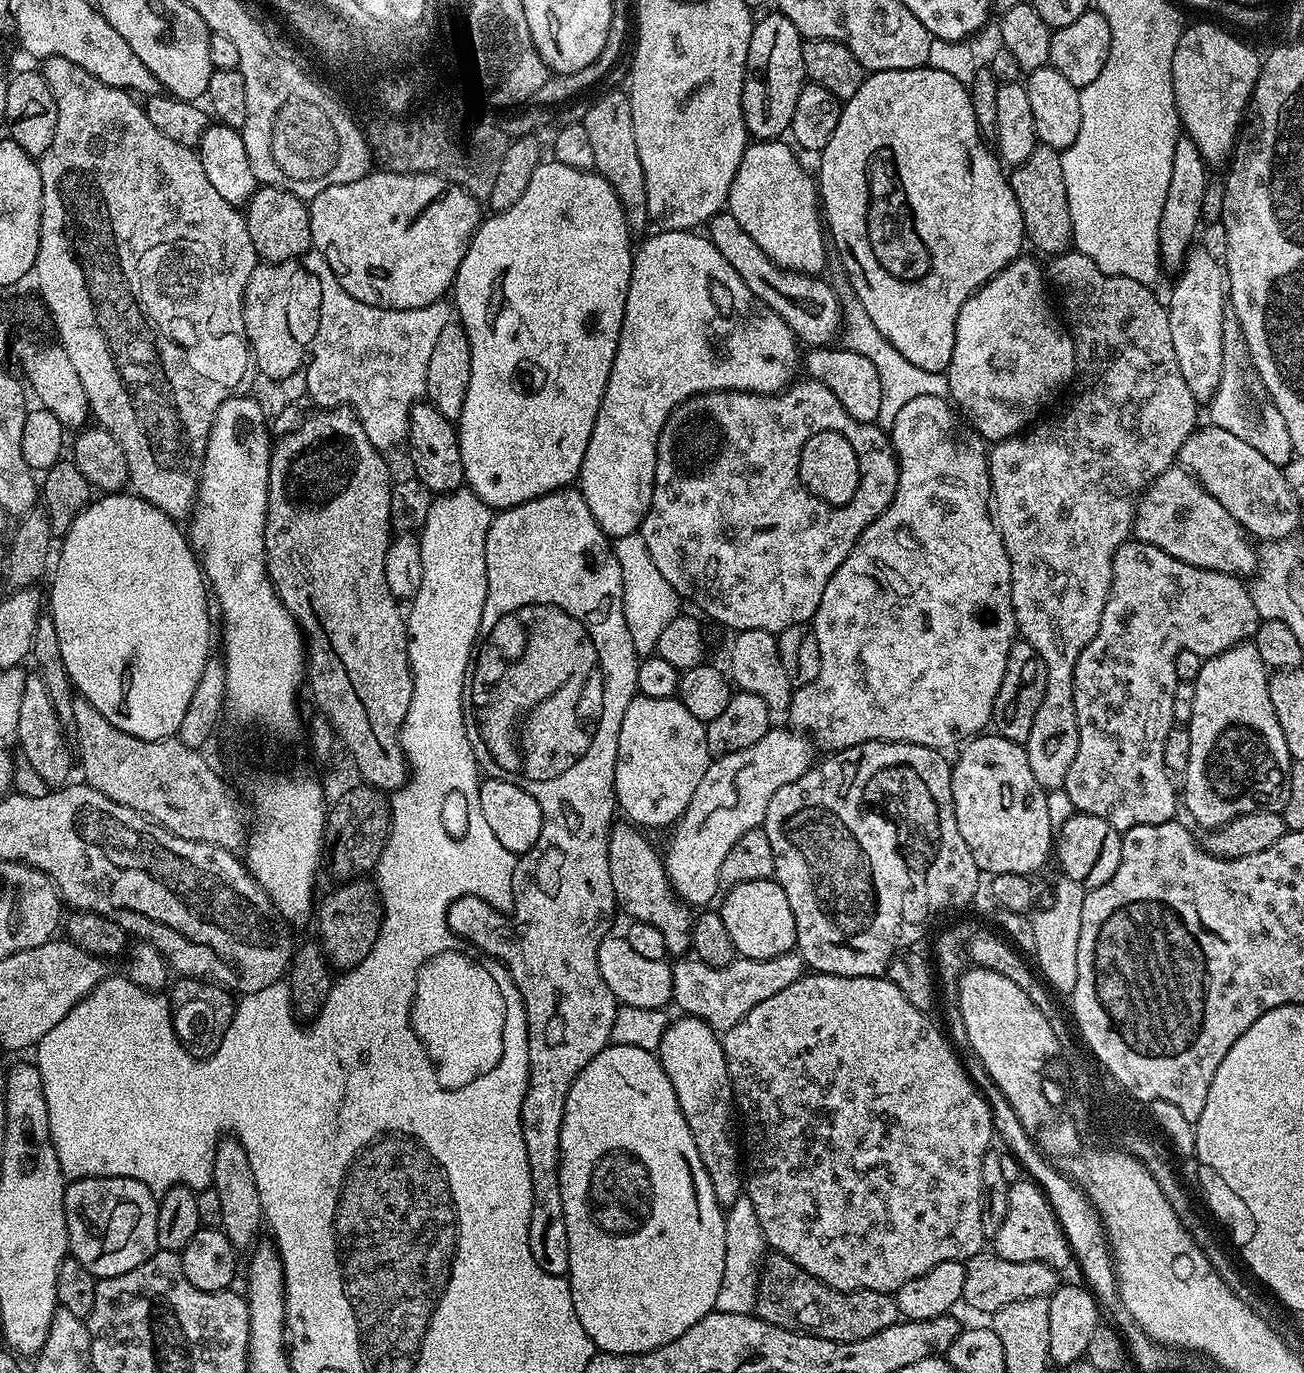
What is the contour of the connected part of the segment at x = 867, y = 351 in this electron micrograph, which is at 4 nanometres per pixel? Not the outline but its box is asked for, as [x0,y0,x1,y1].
[822,246,948,426]

